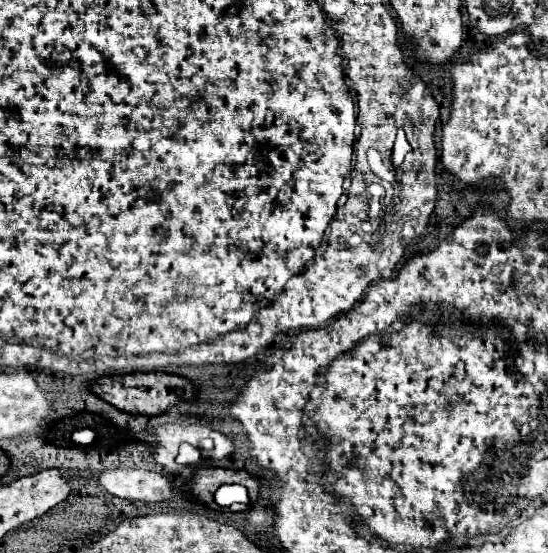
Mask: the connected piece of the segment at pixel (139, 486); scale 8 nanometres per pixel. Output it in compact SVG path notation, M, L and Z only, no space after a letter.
M109 467L95 481L111 495L117 493L121 499L129 501L145 501L145 503L159 503L171 497L169 481L153 471L141 469L117 469Z

